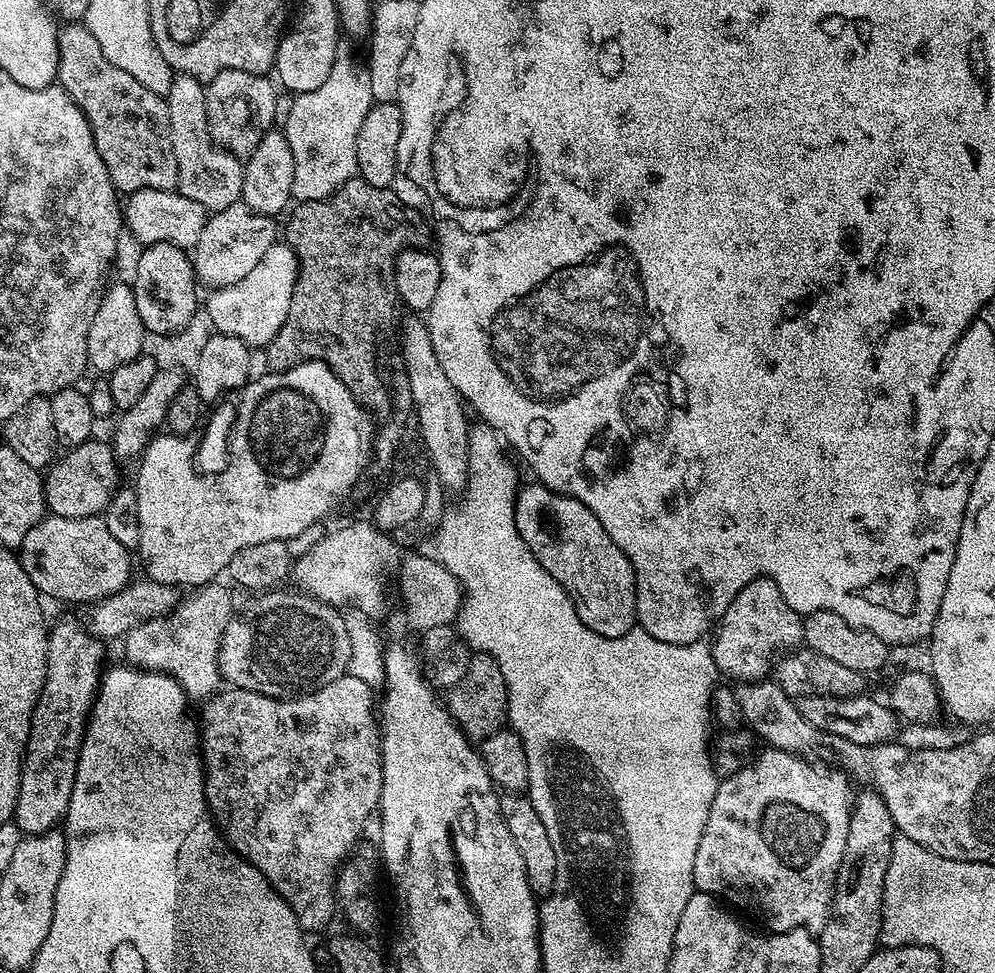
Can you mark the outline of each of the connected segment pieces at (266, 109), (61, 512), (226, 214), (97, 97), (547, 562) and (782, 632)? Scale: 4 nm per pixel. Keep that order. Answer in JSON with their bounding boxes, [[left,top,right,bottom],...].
[[204,70,278,157],[44,438,121,518],[191,203,278,289],[57,22,178,194],[516,482,637,638],[710,576,804,682]]

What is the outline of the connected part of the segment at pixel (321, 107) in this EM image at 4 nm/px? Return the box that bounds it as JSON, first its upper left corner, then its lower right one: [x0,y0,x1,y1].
[282,46,374,200]

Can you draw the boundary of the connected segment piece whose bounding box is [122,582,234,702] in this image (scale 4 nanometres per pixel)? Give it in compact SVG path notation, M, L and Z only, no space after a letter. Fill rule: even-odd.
M220 582L197 587L193 592L196 592L193 596L185 595L167 616L147 620L131 628L122 637L122 645L129 665L143 668L146 672L166 674L182 686L189 701L204 702L215 696L222 684L216 659L220 638L226 622L234 615L234 607L231 594Z

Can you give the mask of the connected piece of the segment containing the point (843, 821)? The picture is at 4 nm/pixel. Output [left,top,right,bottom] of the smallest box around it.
[694,747,852,934]

